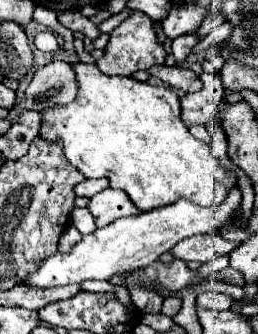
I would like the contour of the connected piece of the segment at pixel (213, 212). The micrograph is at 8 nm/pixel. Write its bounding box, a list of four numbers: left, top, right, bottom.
[24,188,242,288]

